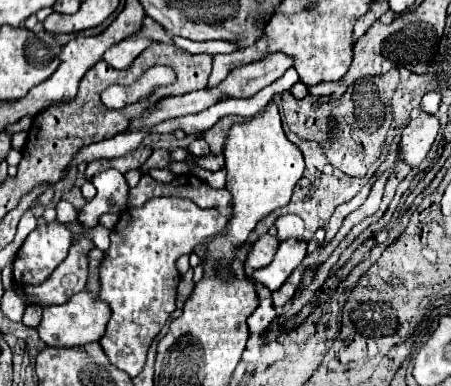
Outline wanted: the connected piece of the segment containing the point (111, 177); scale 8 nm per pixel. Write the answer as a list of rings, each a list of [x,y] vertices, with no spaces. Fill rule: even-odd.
[[[108,168],[104,172],[98,172],[96,176],[92,176],[92,184],[96,186],[98,194],[94,200],[86,202],[86,206],[80,210],[78,220],[82,220],[82,224],[94,226],[94,224],[98,224],[100,214],[106,214],[106,212],[120,214],[128,208],[130,186],[122,172]]]

